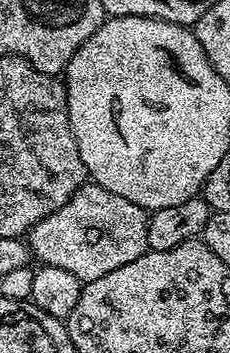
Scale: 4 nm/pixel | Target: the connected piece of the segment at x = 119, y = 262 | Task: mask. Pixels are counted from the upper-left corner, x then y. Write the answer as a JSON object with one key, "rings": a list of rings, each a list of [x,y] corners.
{"rings":[[[86,182],[66,204],[29,229],[27,243],[34,261],[59,266],[59,270],[68,270],[75,278],[88,282],[103,278],[103,274],[111,274],[111,270],[119,270],[119,266],[127,266],[127,262],[135,262],[135,258],[148,252],[148,225],[146,209],[119,198],[119,194],[111,194],[111,190],[103,190],[103,186]]]}

